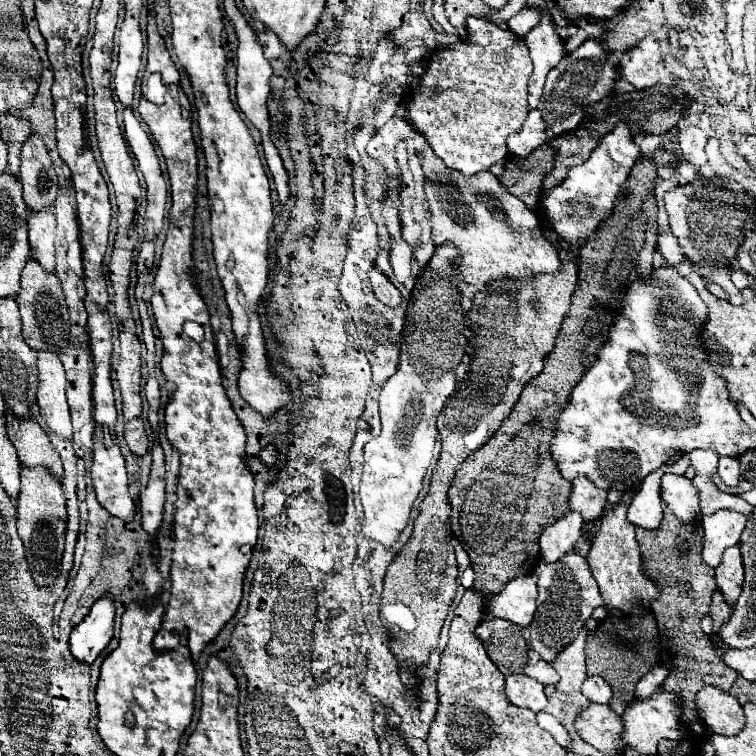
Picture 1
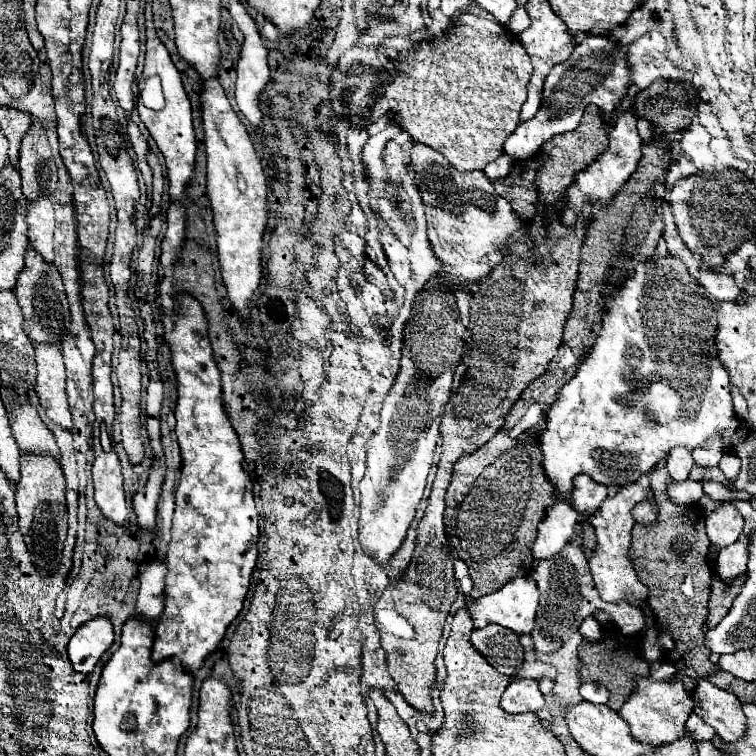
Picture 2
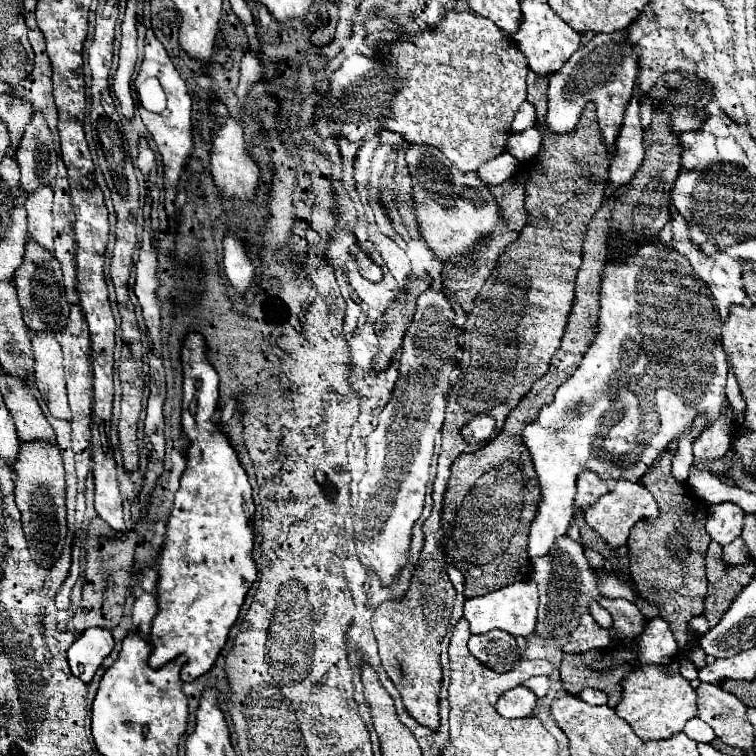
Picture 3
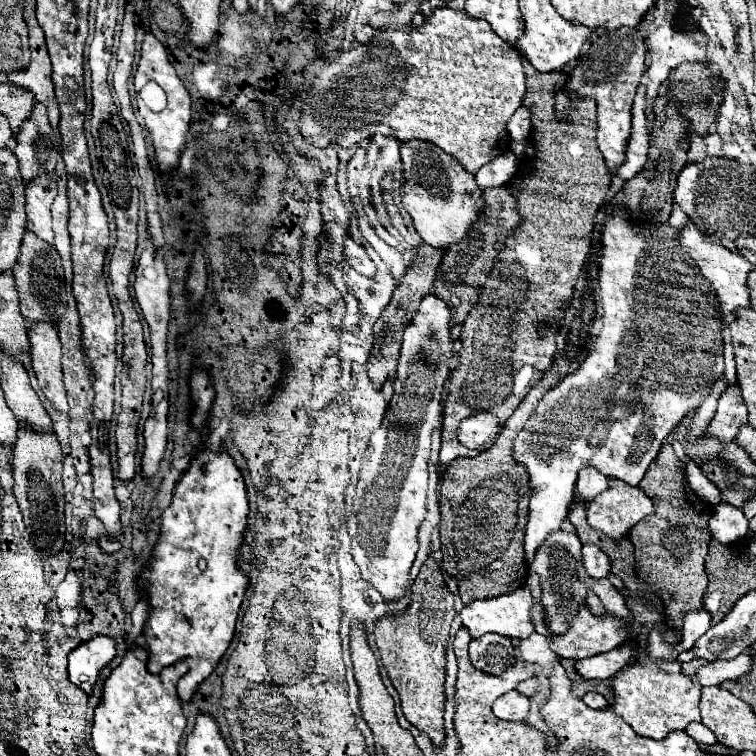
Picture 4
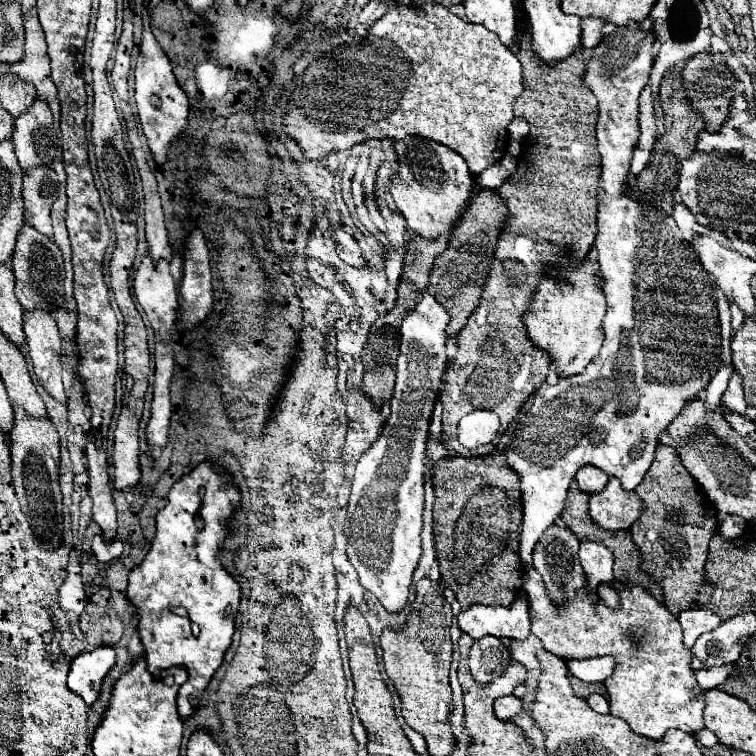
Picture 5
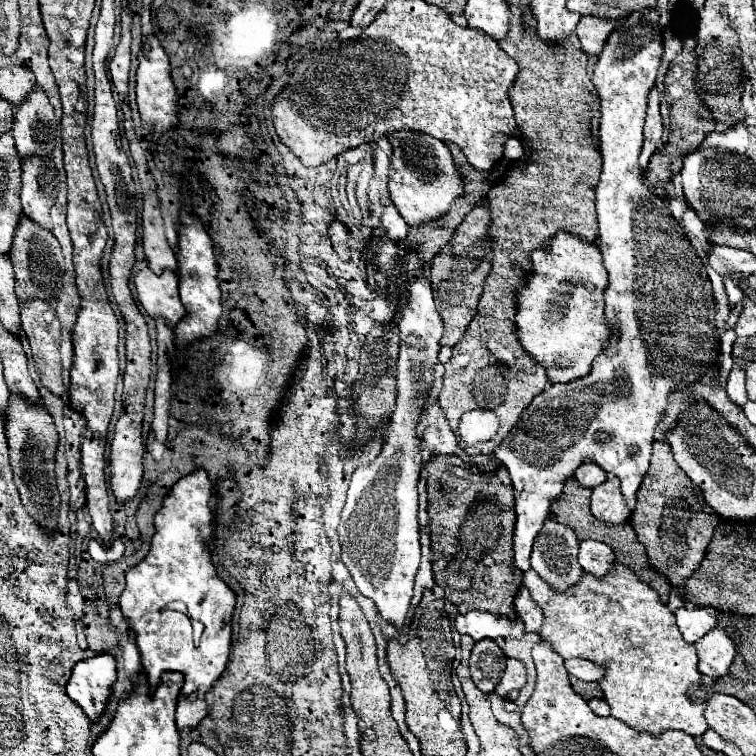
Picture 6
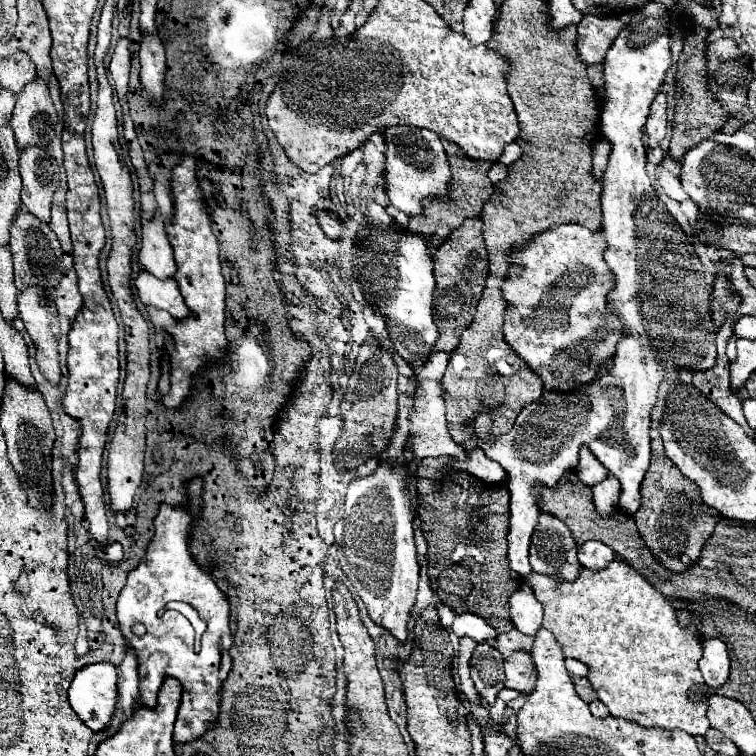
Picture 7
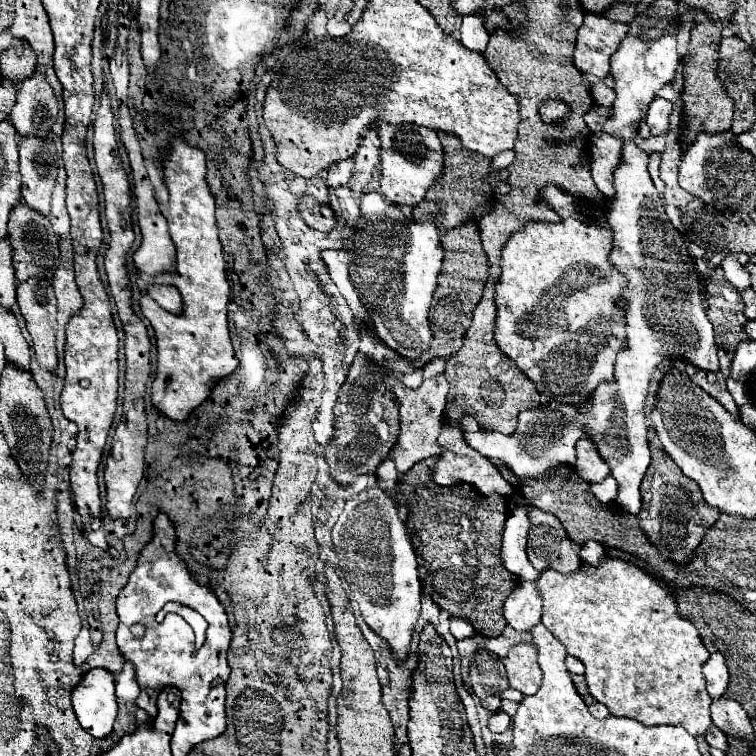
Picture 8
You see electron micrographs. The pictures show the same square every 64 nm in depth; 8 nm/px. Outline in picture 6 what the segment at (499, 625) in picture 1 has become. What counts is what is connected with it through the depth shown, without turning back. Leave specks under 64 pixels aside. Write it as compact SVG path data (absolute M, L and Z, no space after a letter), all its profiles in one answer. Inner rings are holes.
M486 638L474 644L470 656L470 672L474 684L484 694L494 692L504 674L504 668L506 668L506 656L500 650L500 646L496 646L494 640Z

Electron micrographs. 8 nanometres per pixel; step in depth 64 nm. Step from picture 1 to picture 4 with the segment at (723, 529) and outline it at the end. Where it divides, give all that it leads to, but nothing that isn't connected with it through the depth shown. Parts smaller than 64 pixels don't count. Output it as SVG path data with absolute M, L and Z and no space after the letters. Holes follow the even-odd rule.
M718 504L710 518L712 536L718 538L722 544L732 544L746 536L748 532L748 518L738 508L730 508L728 504Z

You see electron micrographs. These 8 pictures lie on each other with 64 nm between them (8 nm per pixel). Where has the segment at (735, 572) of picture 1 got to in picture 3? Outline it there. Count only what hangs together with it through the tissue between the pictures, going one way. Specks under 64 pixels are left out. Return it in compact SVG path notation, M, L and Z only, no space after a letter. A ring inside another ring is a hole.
M742 538L724 546L724 562L736 566L736 564L744 564L748 558L750 558L750 554L748 554L748 548L746 548Z

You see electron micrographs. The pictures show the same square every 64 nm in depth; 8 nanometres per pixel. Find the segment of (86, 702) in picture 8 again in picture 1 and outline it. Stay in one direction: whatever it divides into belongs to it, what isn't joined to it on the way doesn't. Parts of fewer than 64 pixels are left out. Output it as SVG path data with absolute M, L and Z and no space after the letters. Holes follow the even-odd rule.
M110 596L100 598L90 614L72 630L70 634L70 652L82 664L92 664L98 654L110 644L114 630L114 604Z

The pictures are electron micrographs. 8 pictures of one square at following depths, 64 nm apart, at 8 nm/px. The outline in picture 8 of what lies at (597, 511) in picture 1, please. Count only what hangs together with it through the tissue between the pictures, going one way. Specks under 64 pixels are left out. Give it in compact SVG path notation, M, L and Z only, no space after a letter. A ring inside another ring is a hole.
M584 436L584 438L578 440L576 456L578 456L576 470L582 476L582 480L598 482L598 480L604 480L610 474L608 464L598 454L598 448L596 448L596 444L590 436Z

